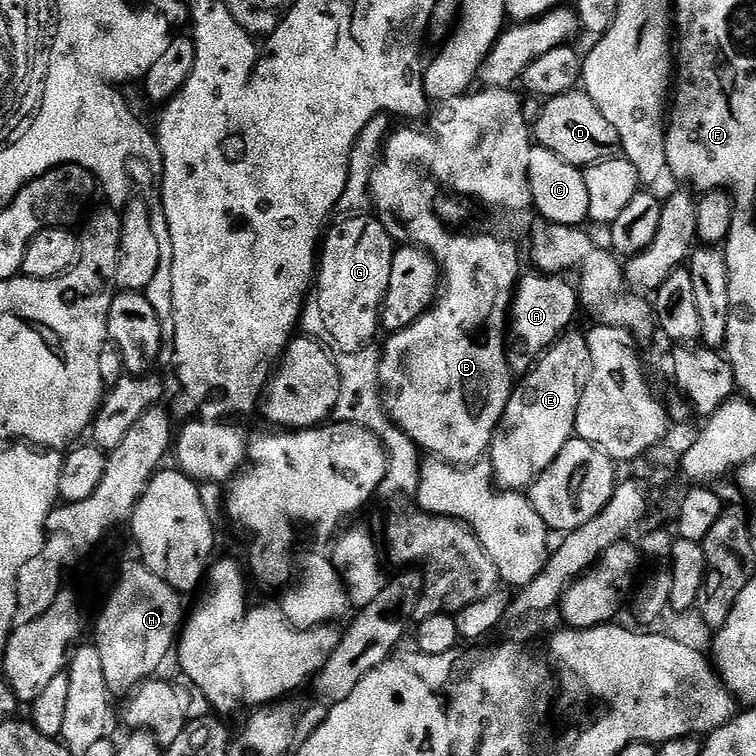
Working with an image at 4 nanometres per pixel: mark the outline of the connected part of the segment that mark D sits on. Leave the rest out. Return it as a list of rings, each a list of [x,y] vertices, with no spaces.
[[[573,90],[553,96],[540,109],[540,117],[533,125],[535,143],[558,154],[568,164],[584,170],[608,157],[615,157],[620,147],[620,129],[608,121],[601,105],[589,98],[587,91]]]

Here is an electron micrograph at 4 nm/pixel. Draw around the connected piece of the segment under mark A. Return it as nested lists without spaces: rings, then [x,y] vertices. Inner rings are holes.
[[[521,275],[516,295],[512,298],[508,363],[516,374],[529,372],[533,364],[573,327],[572,319],[578,313],[577,289],[573,285],[571,288],[563,275],[531,275]]]

